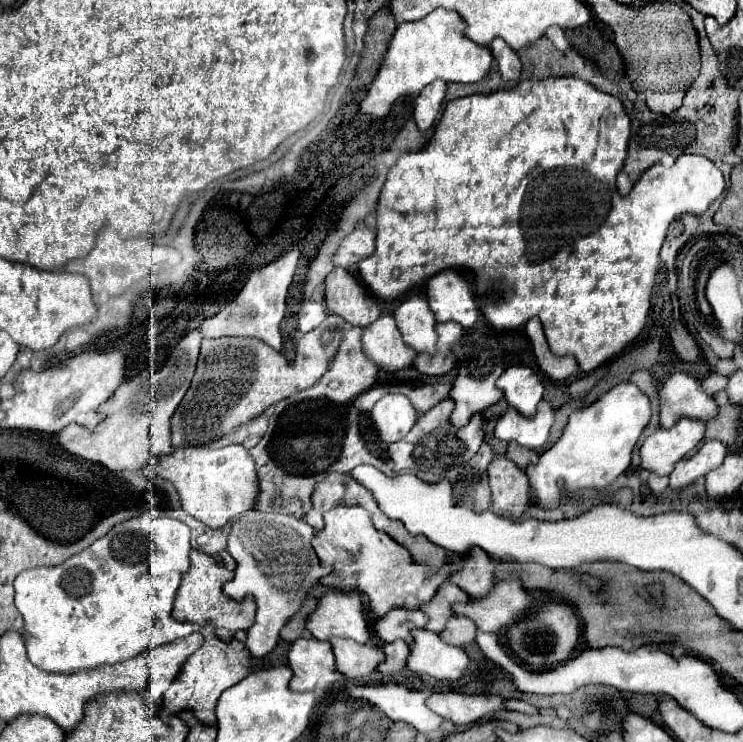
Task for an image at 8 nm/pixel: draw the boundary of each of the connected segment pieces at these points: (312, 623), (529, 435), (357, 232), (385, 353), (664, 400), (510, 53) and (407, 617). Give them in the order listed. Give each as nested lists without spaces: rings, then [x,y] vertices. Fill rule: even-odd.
[[[330,589],[320,599],[316,609],[308,615],[306,629],[326,641],[328,637],[350,637],[356,643],[366,643],[370,633],[362,611],[362,599],[358,591]]]
[[[540,401],[538,413],[532,419],[508,407],[508,411],[498,419],[494,427],[494,435],[506,443],[516,441],[524,447],[538,449],[546,443],[552,423],[554,423],[554,409],[546,401]]]
[[[358,225],[350,235],[344,237],[344,241],[338,245],[336,253],[332,255],[332,263],[336,267],[344,267],[350,269],[354,265],[358,265],[364,257],[372,255],[376,249],[376,231],[366,227],[366,225]]]
[[[380,315],[362,331],[362,351],[378,367],[386,371],[398,371],[410,367],[416,359],[416,351],[402,341],[392,315]]]
[[[674,373],[660,387],[660,427],[670,429],[682,417],[708,421],[716,415],[716,403],[704,393],[698,379]]]
[[[500,37],[490,43],[490,51],[498,63],[502,79],[504,81],[516,81],[520,75],[520,59],[518,59],[516,51]]]
[[[390,609],[384,617],[378,617],[376,619],[376,635],[390,643],[390,641],[396,641],[396,639],[404,639],[408,645],[412,643],[412,635],[410,631],[412,629],[420,629],[424,627],[426,619],[424,615],[420,613],[420,609]]]

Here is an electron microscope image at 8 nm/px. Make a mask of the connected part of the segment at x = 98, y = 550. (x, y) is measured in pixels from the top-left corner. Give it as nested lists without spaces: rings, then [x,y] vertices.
[[[140,515],[114,525],[104,537],[82,553],[56,567],[36,567],[22,571],[16,581],[16,607],[24,617],[24,641],[28,659],[50,673],[76,673],[98,665],[114,665],[140,655],[150,643],[172,643],[194,631],[188,621],[172,617],[174,597],[182,575],[190,567],[190,529],[170,517]]]

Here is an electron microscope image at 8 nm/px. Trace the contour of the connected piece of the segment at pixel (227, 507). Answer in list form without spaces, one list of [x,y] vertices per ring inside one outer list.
[[[228,445],[228,447],[220,447],[220,449],[212,449],[212,447],[176,447],[170,455],[160,457],[160,461],[156,465],[156,475],[170,481],[180,493],[182,509],[190,517],[196,517],[196,519],[204,521],[208,527],[222,527],[232,517],[236,517],[240,513],[246,513],[248,509],[254,507],[256,495],[258,495],[256,467],[254,467],[254,461],[252,461],[248,449],[242,447],[242,445]]]

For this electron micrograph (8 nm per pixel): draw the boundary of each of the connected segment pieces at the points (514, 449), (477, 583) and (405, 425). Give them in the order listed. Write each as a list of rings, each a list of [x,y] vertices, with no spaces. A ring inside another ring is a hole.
[[[508,443],[506,457],[508,457],[510,461],[518,463],[518,465],[524,469],[528,463],[536,463],[536,459],[538,459],[538,453],[536,453],[536,451],[530,451],[530,449],[524,449],[524,447],[520,447],[520,445]]]
[[[472,547],[462,559],[462,569],[452,573],[450,581],[470,597],[482,597],[494,585],[494,561],[480,547]]]
[[[388,393],[372,407],[372,419],[380,433],[380,439],[386,443],[400,441],[416,423],[416,409],[402,393]]]

